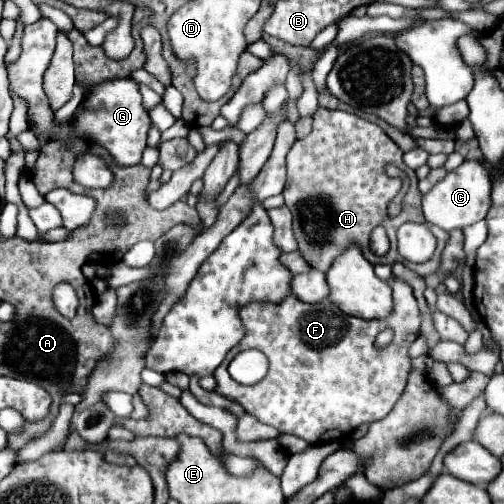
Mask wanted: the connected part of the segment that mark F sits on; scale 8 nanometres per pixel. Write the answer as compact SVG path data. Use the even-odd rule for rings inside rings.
M389 279L393 287L395 309L387 321L365 321L339 313L331 299L321 303L303 303L289 295L281 305L253 303L241 309L247 335L233 347L225 361L215 369L217 393L243 405L261 423L267 423L281 433L305 439L307 443L321 445L327 439L347 439L363 423L373 423L385 417L397 397L405 389L411 369L409 347L419 337L421 313L413 291L405 281ZM391 327L395 337L385 349L377 349L375 337L379 331ZM259 349L269 359L269 373L255 385L241 385L229 377L229 361L245 351Z

